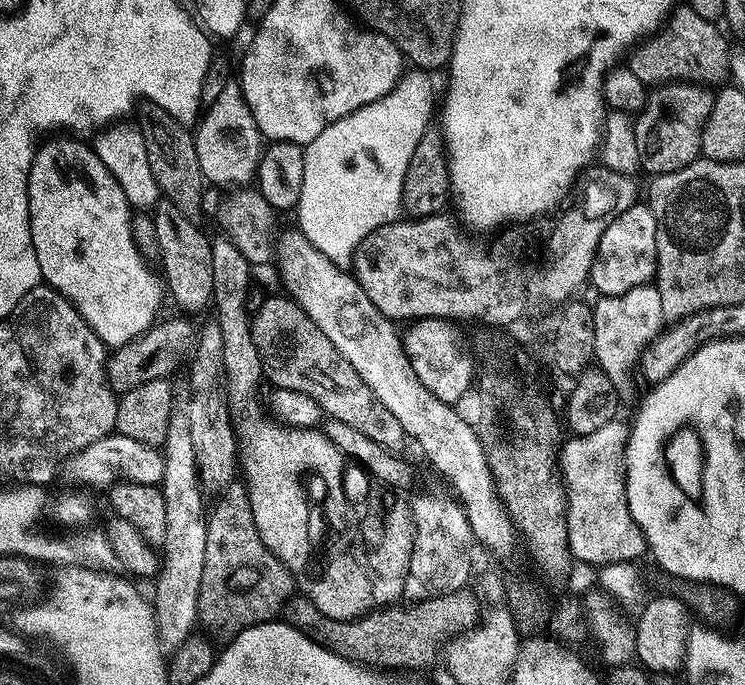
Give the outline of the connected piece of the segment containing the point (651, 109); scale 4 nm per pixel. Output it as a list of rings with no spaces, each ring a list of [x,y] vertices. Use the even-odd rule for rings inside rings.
[[[667,82],[653,87],[648,93],[644,107],[634,116],[636,141],[638,142],[638,158],[640,168],[648,174],[673,172],[682,170],[682,166],[690,166],[690,162],[701,159],[700,143],[706,118],[710,118],[710,106],[714,106],[714,92],[711,87],[700,82]]]

